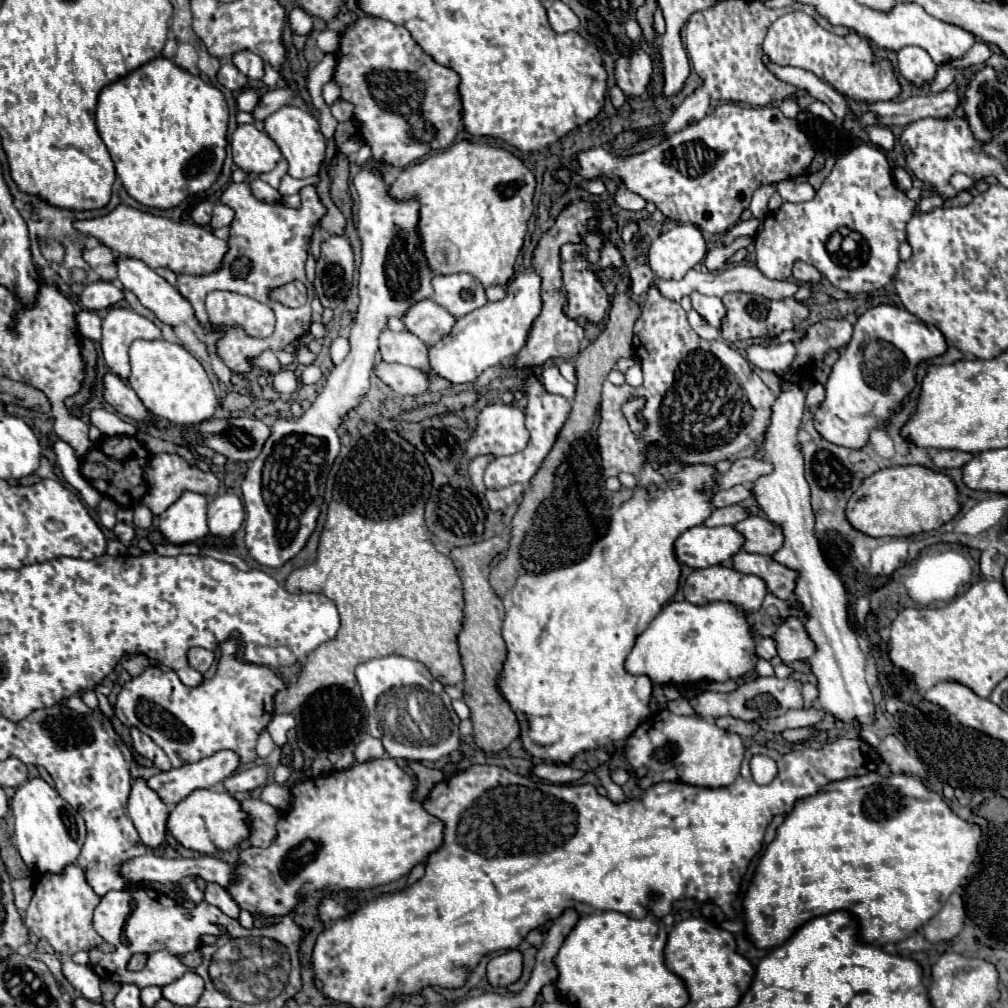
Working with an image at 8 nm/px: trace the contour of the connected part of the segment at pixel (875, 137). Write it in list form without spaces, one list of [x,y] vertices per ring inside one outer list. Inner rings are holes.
[[[875,124],[875,126],[865,126],[863,130],[867,132],[871,144],[875,144],[875,146],[879,146],[879,148],[883,148],[883,150],[893,150],[893,146],[895,146],[895,136],[893,136],[893,132],[891,132],[887,126]]]

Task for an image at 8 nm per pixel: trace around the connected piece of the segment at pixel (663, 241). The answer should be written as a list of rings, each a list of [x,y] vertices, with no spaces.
[[[679,224],[653,240],[647,260],[659,278],[681,280],[705,254],[707,244],[701,230],[693,224]]]

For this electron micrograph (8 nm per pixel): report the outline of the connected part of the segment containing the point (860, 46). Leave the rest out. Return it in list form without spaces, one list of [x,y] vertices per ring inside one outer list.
[[[791,12],[777,18],[765,36],[763,54],[777,66],[797,66],[813,72],[817,78],[855,102],[891,100],[901,92],[891,64],[887,60],[879,60],[875,64],[877,58],[867,38],[861,38],[855,32],[849,36],[835,36],[821,28],[805,12]]]

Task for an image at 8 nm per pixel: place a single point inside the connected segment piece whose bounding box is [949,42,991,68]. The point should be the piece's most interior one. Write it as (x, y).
(979, 53)

